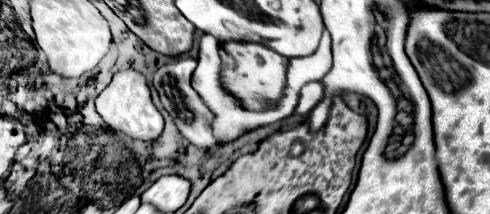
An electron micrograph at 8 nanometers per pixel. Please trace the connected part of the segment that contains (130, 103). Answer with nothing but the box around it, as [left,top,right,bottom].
[96,70,164,140]

